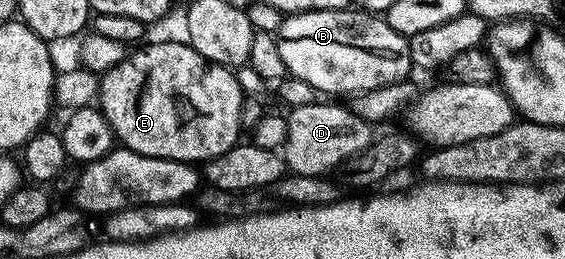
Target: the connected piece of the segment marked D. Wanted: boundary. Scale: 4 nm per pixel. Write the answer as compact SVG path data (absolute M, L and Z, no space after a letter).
M315 102L310 105L302 105L299 108L291 107L286 121L288 122L288 138L284 142L281 154L286 162L286 167L295 176L326 176L330 171L341 169L345 160L350 160L356 154L360 154L368 145L376 139L375 129L364 118L357 116L345 103L330 102L334 104L322 104Z

